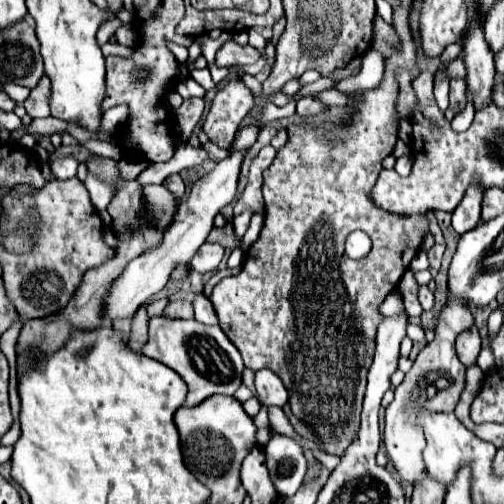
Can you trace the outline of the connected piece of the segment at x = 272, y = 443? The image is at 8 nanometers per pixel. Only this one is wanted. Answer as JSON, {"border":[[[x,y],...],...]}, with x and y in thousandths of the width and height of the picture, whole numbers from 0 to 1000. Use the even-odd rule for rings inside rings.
{"border":[[[538,863],[526,883],[530,927],[550,978],[585,982],[609,938],[609,915],[597,883],[569,863]]]}

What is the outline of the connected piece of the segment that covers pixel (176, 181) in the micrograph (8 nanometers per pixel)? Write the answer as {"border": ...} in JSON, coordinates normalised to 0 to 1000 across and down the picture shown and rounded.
{"border":[[[355,343],[339,345],[327,355],[323,367],[327,367],[327,371],[335,371],[335,379],[339,379],[351,395],[359,395],[359,391],[363,391],[367,367],[363,367],[363,355],[359,355],[359,347],[355,347]]]}

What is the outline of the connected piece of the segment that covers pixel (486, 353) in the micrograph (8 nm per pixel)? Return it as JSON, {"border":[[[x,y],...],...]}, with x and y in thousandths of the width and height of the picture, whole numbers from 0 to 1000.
{"border":[[[958,688],[954,704],[950,704],[950,720],[946,720],[946,724],[958,732],[958,740],[970,740],[970,736],[986,732],[986,728],[982,728],[982,712],[978,712],[978,704],[974,704],[974,692],[970,692],[970,688]]]}

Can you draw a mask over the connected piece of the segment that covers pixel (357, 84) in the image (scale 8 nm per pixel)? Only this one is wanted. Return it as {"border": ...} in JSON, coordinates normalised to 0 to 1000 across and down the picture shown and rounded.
{"border":[[[736,97],[716,117],[720,117],[716,141],[704,153],[667,165],[663,177],[683,185],[708,185],[748,177],[756,169],[764,145],[764,113],[748,97]]]}

